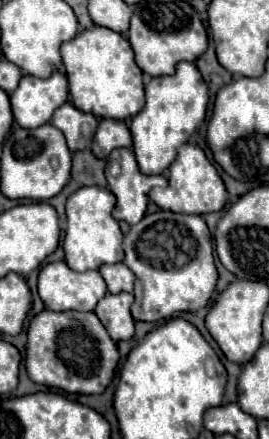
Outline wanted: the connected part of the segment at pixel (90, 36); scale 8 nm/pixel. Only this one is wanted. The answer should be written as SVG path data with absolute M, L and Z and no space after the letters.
M93 26L61 44L61 58L67 70L71 104L81 112L111 120L131 120L143 108L143 72L135 64L131 44L121 34Z

